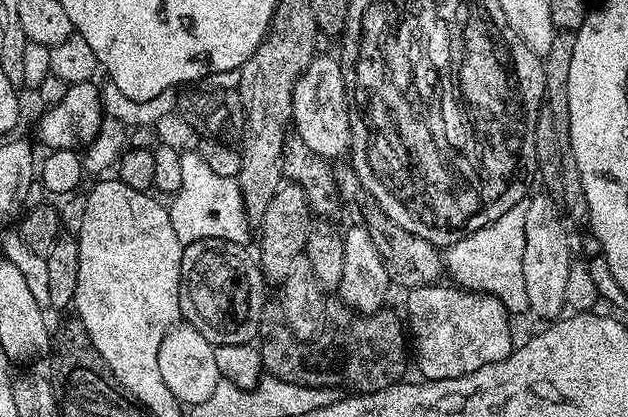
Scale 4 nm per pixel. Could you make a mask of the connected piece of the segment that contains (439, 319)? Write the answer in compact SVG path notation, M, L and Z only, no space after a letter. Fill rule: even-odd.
M423 285L415 287L406 299L406 315L408 331L412 336L412 347L418 350L418 367L422 370L421 378L455 379L472 374L484 365L492 365L496 361L504 361L516 346L514 335L510 332L511 312L492 293L483 293L463 289L458 285Z

